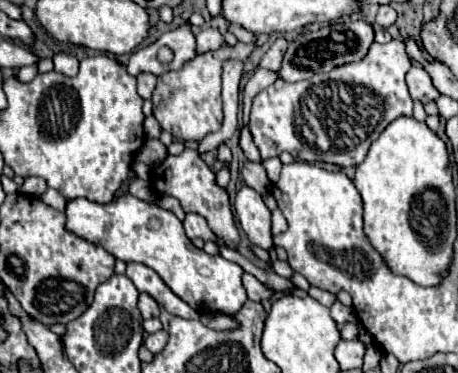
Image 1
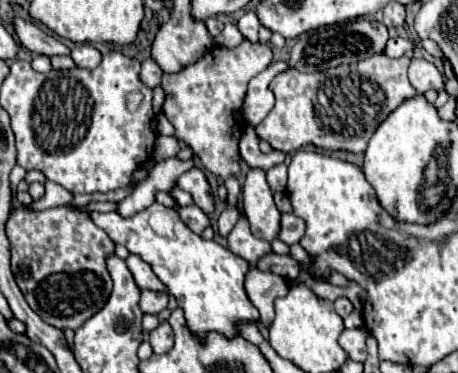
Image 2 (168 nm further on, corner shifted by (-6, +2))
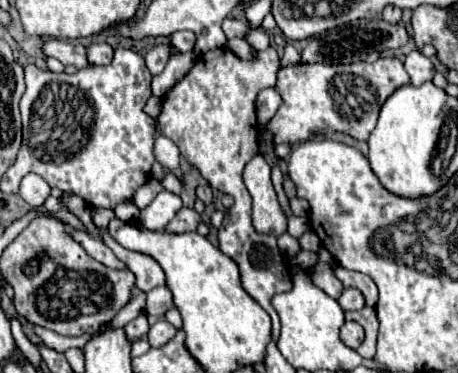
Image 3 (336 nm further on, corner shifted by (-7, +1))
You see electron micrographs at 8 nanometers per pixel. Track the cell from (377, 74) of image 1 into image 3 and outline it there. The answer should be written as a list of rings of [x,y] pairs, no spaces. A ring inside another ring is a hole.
[[[380,57],[376,63],[350,63],[350,65],[324,65],[324,63],[298,63],[278,71],[276,89],[284,103],[268,123],[278,143],[292,143],[312,139],[312,133],[346,131],[354,139],[368,139],[376,127],[378,111],[388,95],[398,87],[410,83],[410,77],[396,57]]]

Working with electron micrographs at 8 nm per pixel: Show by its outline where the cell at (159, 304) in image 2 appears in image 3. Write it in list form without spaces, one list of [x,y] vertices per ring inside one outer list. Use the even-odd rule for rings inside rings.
[[[156,287],[148,293],[148,303],[146,303],[146,313],[150,315],[164,315],[168,309],[172,309],[172,293],[168,291],[168,287]]]

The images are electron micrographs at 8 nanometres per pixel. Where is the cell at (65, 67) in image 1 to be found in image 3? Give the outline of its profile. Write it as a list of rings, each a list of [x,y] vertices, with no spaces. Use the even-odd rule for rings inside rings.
[[[104,41],[92,43],[88,47],[88,61],[92,65],[108,65],[112,61],[112,55],[114,55],[114,49]]]

